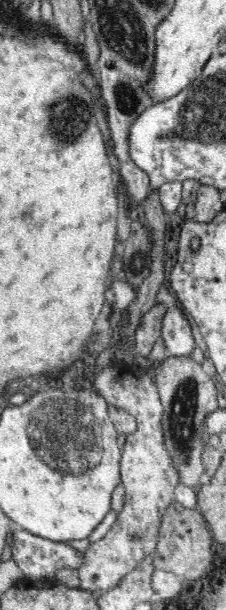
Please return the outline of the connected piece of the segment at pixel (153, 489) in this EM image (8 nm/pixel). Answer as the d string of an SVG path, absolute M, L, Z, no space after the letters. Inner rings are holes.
M120 361L103 368L95 374L91 374L91 376L93 376L92 379L85 378L83 380L84 384L90 382L88 386L95 386L109 406L115 405L119 409L126 410L136 420L135 432L127 436L126 444L122 447L120 479L125 487L123 509L117 513L116 521L103 538L95 542L90 541L89 546L80 551L82 552L82 558L84 558L84 563L78 568L80 588L97 594L117 586L121 582L121 578L137 567L145 556L154 552L159 538L162 518L169 505L176 500L175 492L179 483L179 473L173 467L172 460L170 460L164 449L163 409L156 386L147 381L145 374L137 373L137 370L122 368Z

